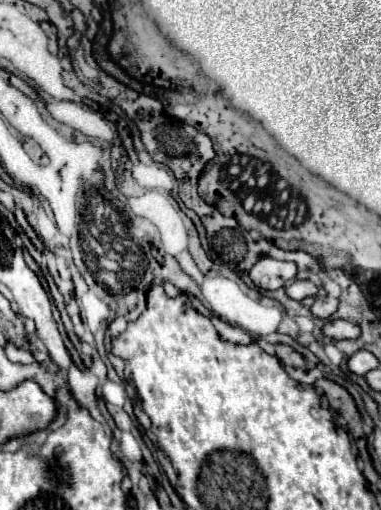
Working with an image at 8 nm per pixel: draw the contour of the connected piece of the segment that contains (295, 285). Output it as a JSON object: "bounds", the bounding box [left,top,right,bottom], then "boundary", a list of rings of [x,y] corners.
{"bounds":[285,279,317,301],"boundary":[[[295,279],[295,281],[291,281],[291,283],[285,287],[285,291],[287,291],[287,297],[291,297],[291,299],[295,299],[295,301],[301,301],[301,299],[305,299],[305,297],[317,295],[317,285],[311,283],[311,281],[299,281],[299,279]]]}

